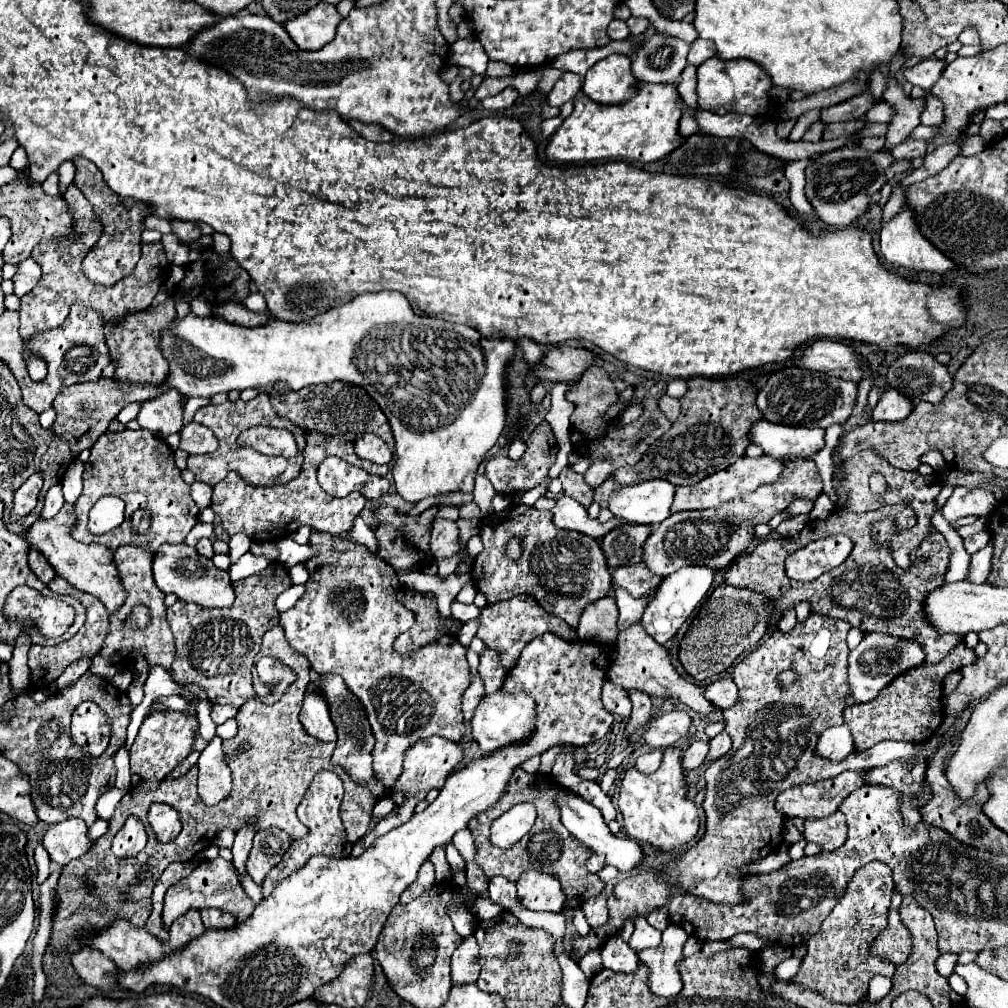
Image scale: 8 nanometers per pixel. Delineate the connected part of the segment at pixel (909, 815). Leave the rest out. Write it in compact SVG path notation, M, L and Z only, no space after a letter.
M920 755L914 763L908 761L892 761L886 767L880 769L872 769L868 771L868 779L864 779L870 785L886 785L886 787L894 787L898 791L902 791L902 815L908 821L908 825L916 825L920 821L920 813L916 811L916 807L912 807L910 803L914 803L922 781L924 781L924 773L926 773L926 757Z

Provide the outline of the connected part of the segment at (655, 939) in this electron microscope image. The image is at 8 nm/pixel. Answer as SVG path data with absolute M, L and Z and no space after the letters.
M636 917L634 921L634 935L630 937L628 945L634 949L634 951L642 951L642 949L650 949L650 947L658 947L660 945L660 931L654 929L646 917Z

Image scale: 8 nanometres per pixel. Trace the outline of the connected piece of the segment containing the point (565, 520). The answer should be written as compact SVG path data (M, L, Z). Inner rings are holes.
M562 495L560 499L556 499L556 505L552 509L552 521L560 529L572 529L572 531L578 531L578 533L586 533L594 539L604 537L608 531L612 531L614 527L624 523L622 519L612 517L612 521L602 525L596 519L590 519L586 509L568 495Z

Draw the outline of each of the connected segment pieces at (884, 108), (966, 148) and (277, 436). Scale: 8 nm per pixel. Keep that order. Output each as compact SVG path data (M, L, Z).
M878 101L878 105L874 105L868 113L866 113L866 121L868 123L888 123L894 115L894 109L884 103L884 101Z
M974 135L964 139L961 145L961 155L972 156L979 154L985 148L983 138L981 136Z
M250 427L238 439L242 445L250 445L264 455L284 455L292 457L296 453L296 443L290 431L270 429L270 427Z

